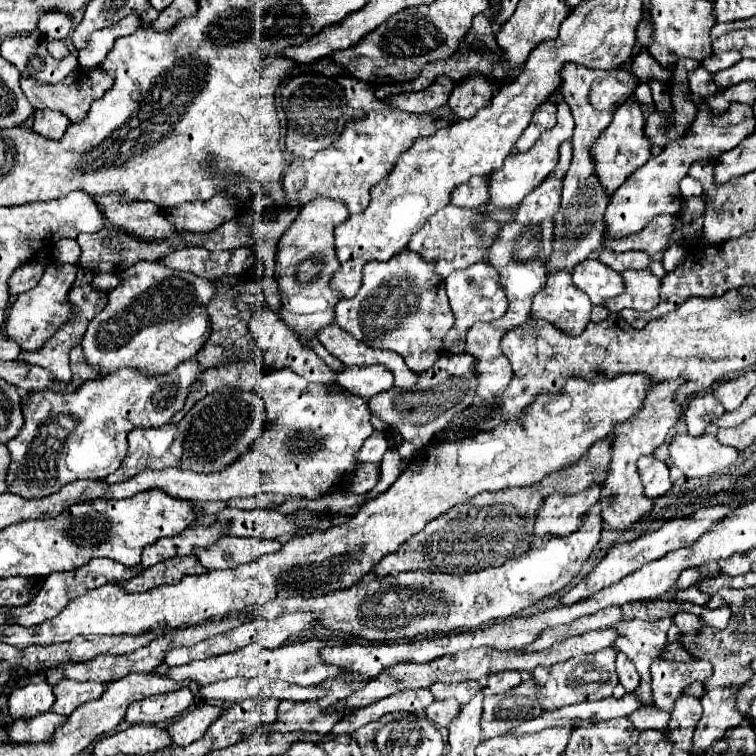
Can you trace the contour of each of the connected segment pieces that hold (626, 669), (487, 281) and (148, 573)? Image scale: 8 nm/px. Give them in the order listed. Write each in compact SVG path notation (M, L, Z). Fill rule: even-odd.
M618 653L618 659L616 659L616 673L620 677L620 685L626 687L626 691L634 691L640 683L640 675L634 667L634 663L624 655L624 653Z
M480 261L464 271L450 273L450 277L446 279L446 293L448 293L450 307L452 307L452 313L456 319L456 323L444 337L446 347L456 347L456 351L452 351L452 353L464 353L464 335L476 321L500 319L500 315L504 315L504 311L508 309L504 289L500 287L500 275L498 275L496 267L492 267L492 263L488 263L488 261Z
M194 555L172 557L168 561L162 561L158 565L144 569L140 575L128 579L126 583L118 583L118 585L124 591L140 593L140 591L150 591L152 587L178 583L184 575L202 575L202 573L208 573L208 569L204 569Z

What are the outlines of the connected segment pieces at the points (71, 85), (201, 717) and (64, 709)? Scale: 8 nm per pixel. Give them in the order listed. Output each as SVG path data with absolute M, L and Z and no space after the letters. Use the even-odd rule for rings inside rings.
M82 67L82 71L72 71L72 75L68 75L64 81L56 83L56 85L44 85L44 83L36 83L32 79L22 79L22 91L28 97L28 101L40 107L40 109L56 109L60 113L64 113L70 123L80 123L80 119L84 119L84 115L88 115L88 109L92 105L92 101L100 99L110 87L112 87L114 79L112 75L108 75L106 71L100 71L100 67Z
M202 705L198 707L196 711L188 713L186 717L174 721L170 727L168 727L168 733L172 737L172 741L176 745L190 745L194 741L198 741L206 729L224 713L222 707L216 707L216 705Z
M62 679L58 685L54 685L54 695L56 695L56 703L52 707L54 713L58 715L70 715L78 705L92 701L92 699L100 699L100 695L104 693L104 685L102 683L78 683L78 681L68 681Z

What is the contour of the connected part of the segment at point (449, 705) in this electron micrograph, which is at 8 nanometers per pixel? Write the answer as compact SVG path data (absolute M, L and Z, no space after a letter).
M448 699L448 701L434 701L426 709L426 717L432 719L436 725L442 725L444 727L444 725L448 725L456 717L458 707L460 707L460 703L452 701L452 699Z

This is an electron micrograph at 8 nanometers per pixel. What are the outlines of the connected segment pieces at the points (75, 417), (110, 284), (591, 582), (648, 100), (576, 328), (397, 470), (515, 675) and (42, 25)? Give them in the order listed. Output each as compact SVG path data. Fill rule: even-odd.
M194 357L164 375L144 375L136 369L120 369L106 377L84 383L72 395L58 395L52 391L30 393L22 403L24 427L18 437L8 441L8 449L12 455L8 471L8 491L32 499L46 497L76 479L106 479L120 467L126 455L126 435L134 427L160 427L170 423L172 415L184 407L192 385L196 383L196 379L200 379L202 373L204 369Z
M96 273L94 279L90 281L90 287L94 287L96 291L112 291L116 285L120 285L122 279L116 273Z
M718 503L718 505L712 505L712 507L702 507L698 509L696 513L692 515L686 515L686 517L672 517L668 521L662 523L660 529L652 531L652 533L646 533L630 543L618 543L614 545L602 559L600 563L594 567L594 571L584 577L576 587L572 587L562 599L560 599L560 605L574 605L582 599L586 599L588 595L594 595L596 591L604 589L604 587L610 587L612 583L620 581L624 575L640 569L644 563L650 563L650 561L656 561L656 559L662 559L664 557L664 551L676 551L680 547L692 547L692 543L696 543L696 539L700 539L700 535L708 533L716 523L720 523L720 519L724 519L734 507L730 505L724 505L724 503Z
M640 83L640 85L638 85L638 89L634 91L634 99L636 99L638 103L642 103L642 105L652 105L652 103L654 103L648 83Z
M556 271L556 275L548 277L546 287L536 295L530 317L546 319L570 335L580 335L590 323L590 309L592 303L588 295L572 283L572 273Z
M388 447L388 451L384 453L384 459L380 463L380 479L376 483L376 487L368 493L368 499L374 499L374 495L384 493L402 473L402 465L404 465L404 457L400 457L400 453L392 447Z
M504 671L504 673L490 675L488 691L490 693L504 693L504 691L510 691L512 687L518 687L520 683L522 683L522 677L518 671Z
M46 13L40 17L40 23L38 23L38 31L48 41L66 39L70 33L70 27L72 27L72 17L64 13Z

